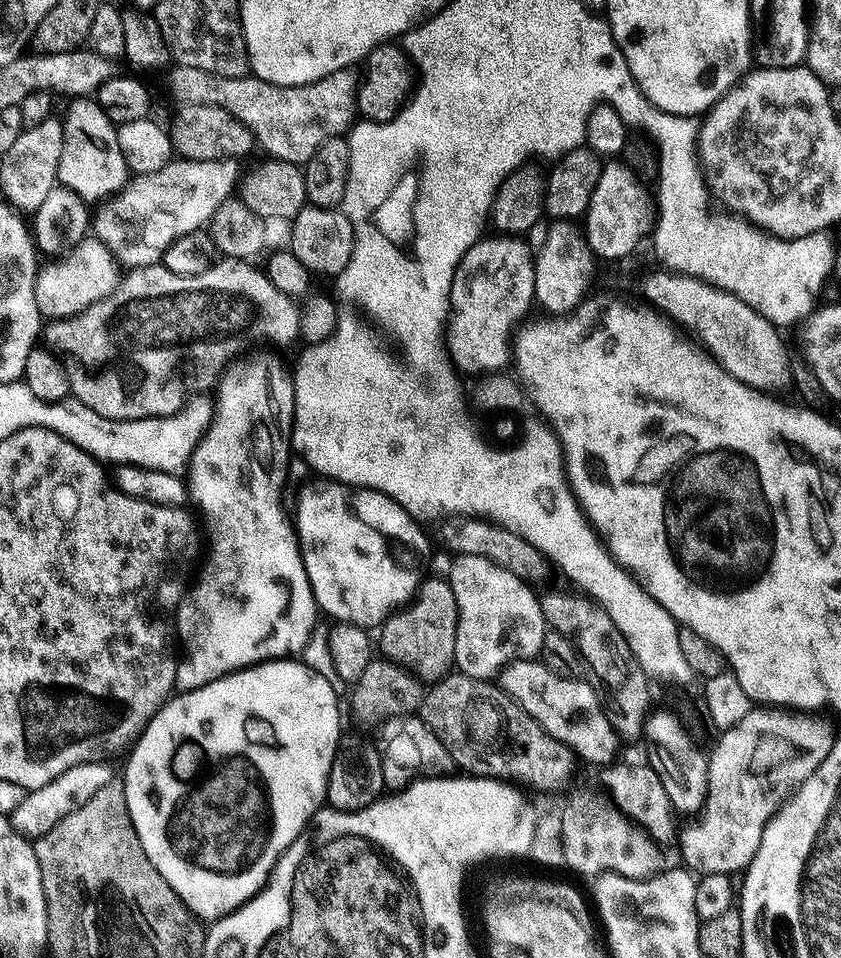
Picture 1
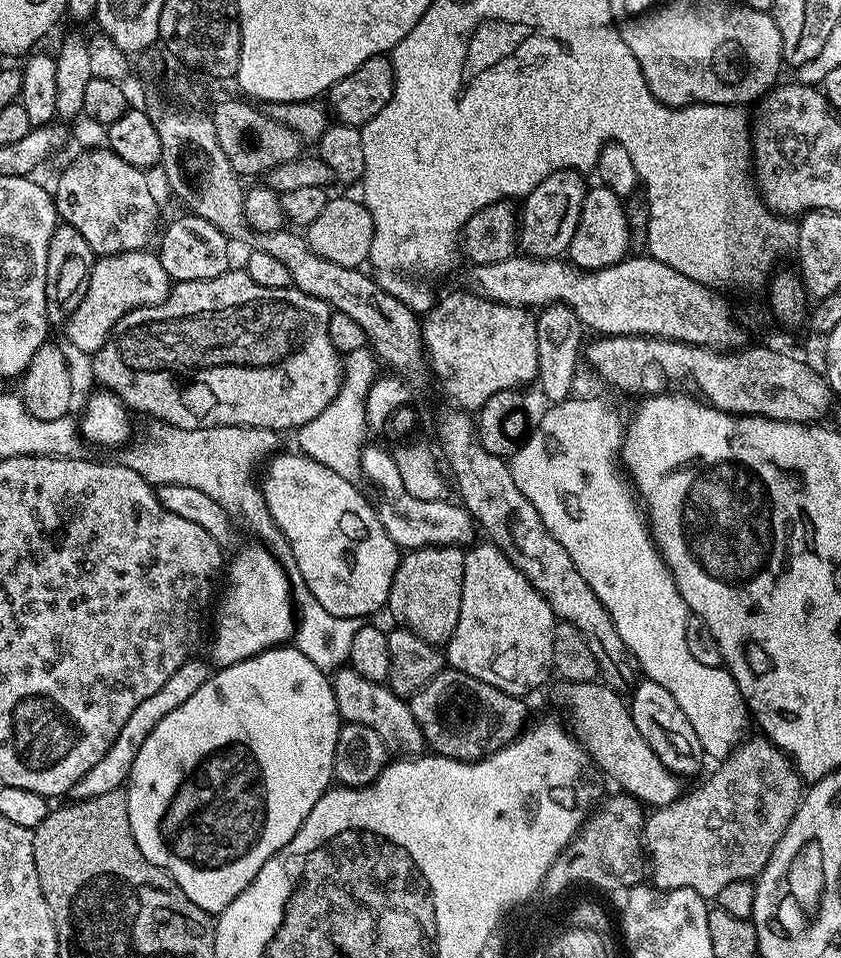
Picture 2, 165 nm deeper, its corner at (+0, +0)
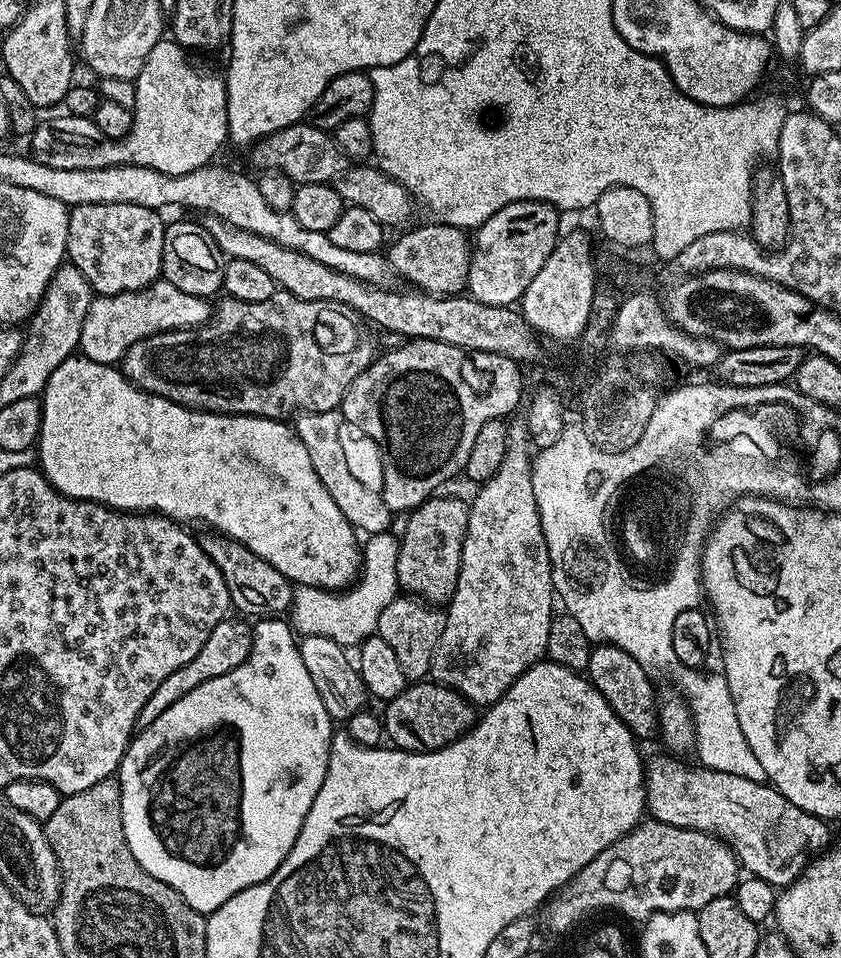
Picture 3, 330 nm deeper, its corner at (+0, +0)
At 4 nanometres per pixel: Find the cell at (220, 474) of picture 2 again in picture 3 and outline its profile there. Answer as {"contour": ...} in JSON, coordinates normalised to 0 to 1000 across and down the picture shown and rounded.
{"contour":[[[465,554],[441,556],[442,589],[432,590],[430,600],[417,616],[396,620],[389,614],[375,614],[363,610],[348,613],[345,650],[358,665],[382,664],[410,674],[426,674],[436,664],[447,663],[449,645],[454,645],[454,637],[464,633],[476,614],[471,590],[476,566],[466,558]]]}

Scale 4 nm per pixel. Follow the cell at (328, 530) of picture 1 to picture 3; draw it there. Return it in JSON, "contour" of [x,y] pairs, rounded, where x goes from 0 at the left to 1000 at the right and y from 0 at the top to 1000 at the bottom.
{"contour":[[[87,370],[59,390],[59,399],[55,399],[48,418],[49,449],[45,460],[45,489],[52,497],[75,516],[89,522],[106,522],[113,526],[124,526],[139,534],[184,534],[200,539],[220,549],[244,547],[247,553],[256,552],[260,558],[271,559],[276,564],[288,566],[293,574],[307,578],[326,595],[331,595],[348,611],[373,612],[391,616],[409,616],[429,600],[430,584],[428,585],[428,568],[423,565],[424,552],[402,532],[402,524],[392,520],[392,511],[383,507],[383,499],[373,495],[373,485],[369,483],[369,474],[364,474],[364,466],[354,457],[351,446],[337,437],[322,438],[315,434],[277,434],[275,430],[241,430],[234,426],[222,426],[212,420],[202,420],[191,413],[170,409],[152,398],[141,383],[132,380],[108,377],[96,370]]]}

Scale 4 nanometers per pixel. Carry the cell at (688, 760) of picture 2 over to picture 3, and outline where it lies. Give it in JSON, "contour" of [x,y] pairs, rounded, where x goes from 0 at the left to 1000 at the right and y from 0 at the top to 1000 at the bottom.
{"contour":[[[725,671],[709,672],[702,683],[697,705],[711,720],[711,724],[716,724],[716,729],[721,729],[725,741],[730,741],[730,745],[735,745],[735,749],[740,749],[740,754],[748,760],[753,768],[765,770],[765,768],[779,769],[781,767],[782,722],[781,719],[775,719],[776,707],[771,698],[762,695],[754,687],[749,687],[749,683],[744,683],[744,678]]]}

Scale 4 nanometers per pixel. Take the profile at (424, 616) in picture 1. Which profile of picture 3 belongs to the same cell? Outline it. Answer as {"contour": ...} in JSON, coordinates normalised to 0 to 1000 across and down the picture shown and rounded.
{"contour":[[[515,516],[484,535],[480,559],[474,561],[473,608],[484,621],[520,633],[532,632],[545,612],[549,570],[554,562],[559,526],[545,520]]]}

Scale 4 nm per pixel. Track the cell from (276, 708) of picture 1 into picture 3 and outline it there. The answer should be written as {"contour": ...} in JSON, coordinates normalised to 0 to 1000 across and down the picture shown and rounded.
{"contour":[[[338,645],[306,646],[300,651],[300,681],[293,687],[293,691],[288,691],[288,695],[273,699],[273,704],[264,704],[264,708],[250,708],[250,712],[240,712],[240,716],[226,720],[226,724],[221,724],[221,729],[212,729],[212,733],[207,733],[207,737],[202,737],[202,741],[193,741],[193,745],[188,749],[183,749],[183,754],[178,754],[178,758],[165,761],[152,777],[150,787],[140,803],[140,813],[145,825],[145,862],[150,866],[150,879],[155,879],[155,891],[159,891],[159,896],[164,896],[164,904],[169,904],[169,908],[174,908],[174,912],[183,912],[183,916],[188,916],[188,921],[197,921],[197,925],[212,929],[212,933],[216,933],[216,937],[221,937],[221,942],[231,950],[244,954],[251,954],[254,950],[259,950],[269,941],[278,937],[278,933],[321,916],[321,912],[326,912],[326,908],[331,908],[331,904],[335,904],[340,891],[345,891],[345,887],[354,875],[354,866],[359,866],[359,858],[364,858],[364,850],[369,850],[369,841],[373,841],[373,833],[378,829],[378,825],[383,825],[383,816],[388,812],[390,788],[395,782],[396,763],[397,753],[391,747],[388,737],[383,737],[383,729],[378,729],[378,720],[373,717],[373,711],[369,708],[369,703],[364,700],[364,694],[359,691],[354,664],[346,650]]]}

